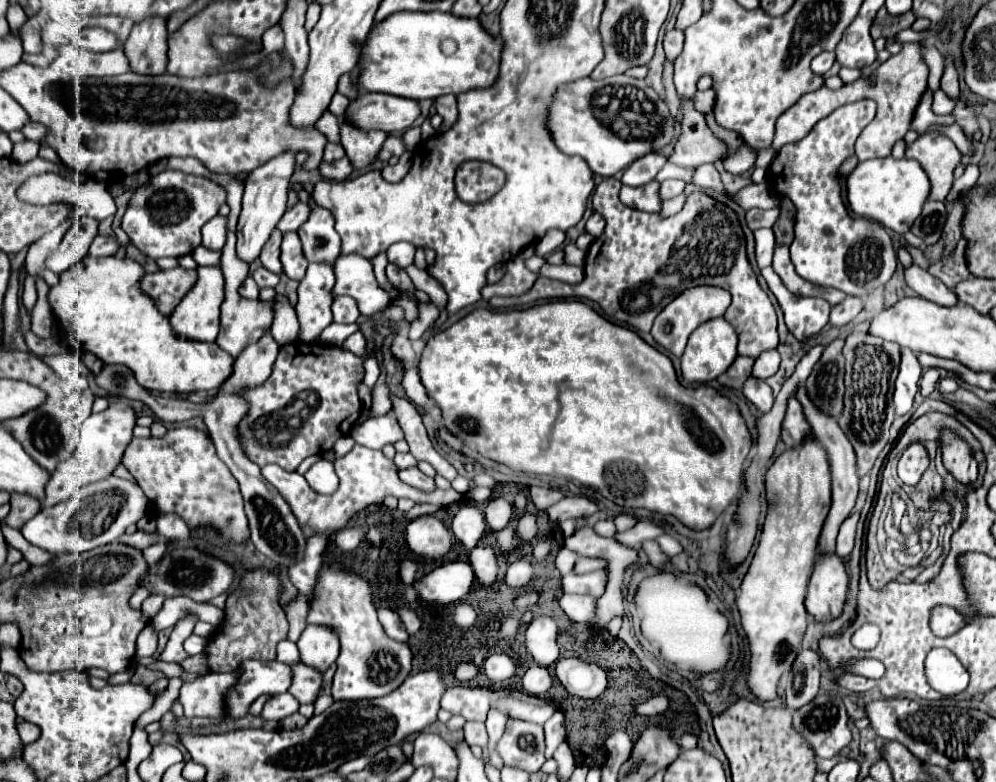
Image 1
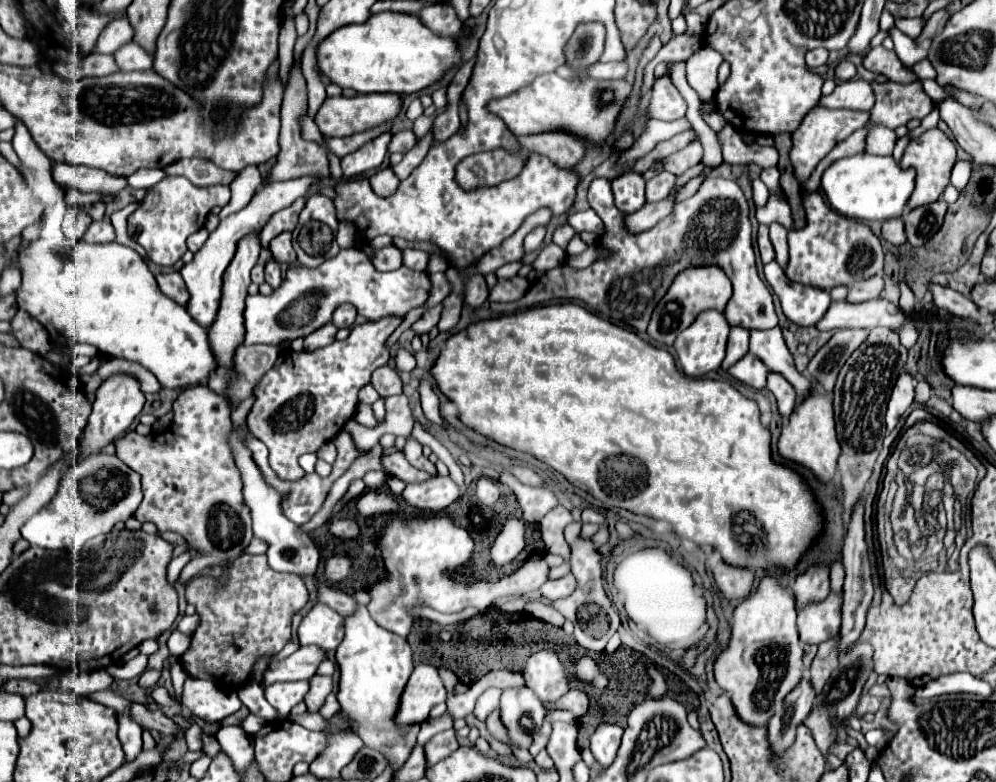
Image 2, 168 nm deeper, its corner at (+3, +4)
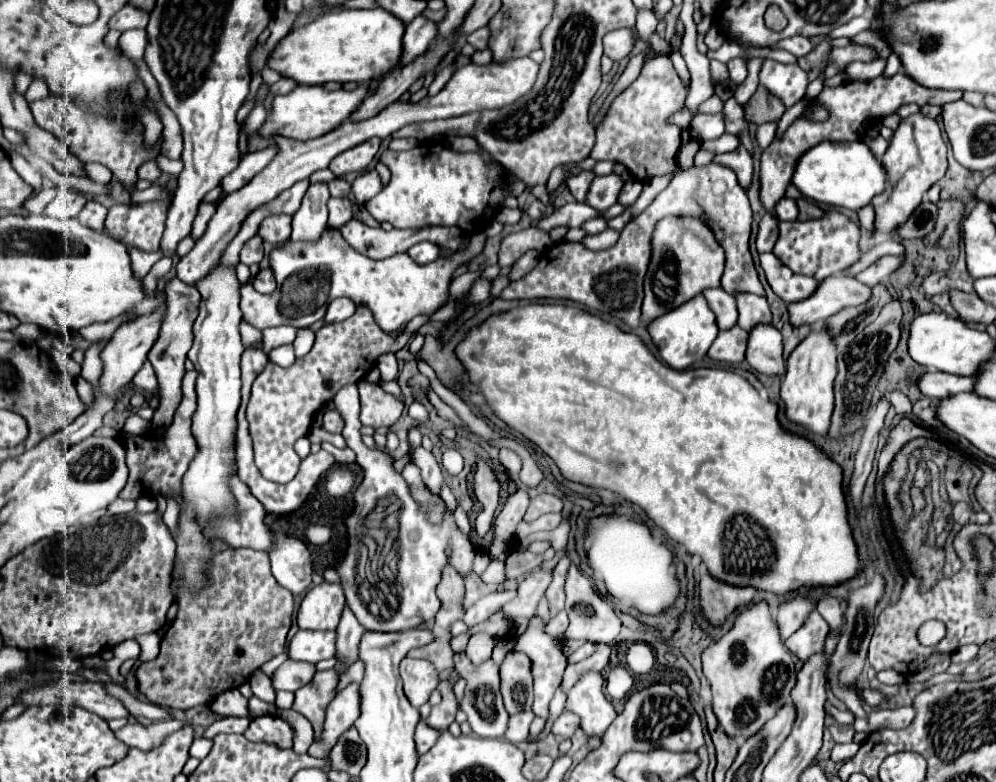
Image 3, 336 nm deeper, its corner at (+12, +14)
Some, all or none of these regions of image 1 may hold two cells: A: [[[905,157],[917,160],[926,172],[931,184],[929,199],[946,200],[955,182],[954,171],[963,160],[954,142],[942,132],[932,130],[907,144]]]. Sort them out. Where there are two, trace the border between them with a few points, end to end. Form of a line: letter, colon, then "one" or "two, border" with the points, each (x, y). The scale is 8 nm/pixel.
A: one

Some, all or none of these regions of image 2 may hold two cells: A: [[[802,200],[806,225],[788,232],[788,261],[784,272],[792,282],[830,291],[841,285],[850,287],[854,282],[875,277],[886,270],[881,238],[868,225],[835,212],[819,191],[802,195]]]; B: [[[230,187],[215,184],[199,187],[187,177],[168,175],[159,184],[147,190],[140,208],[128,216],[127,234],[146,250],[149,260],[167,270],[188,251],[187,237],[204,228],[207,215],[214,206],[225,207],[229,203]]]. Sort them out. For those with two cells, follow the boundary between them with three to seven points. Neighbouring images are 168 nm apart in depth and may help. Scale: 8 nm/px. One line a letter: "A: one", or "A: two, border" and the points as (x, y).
A: one
B: one

